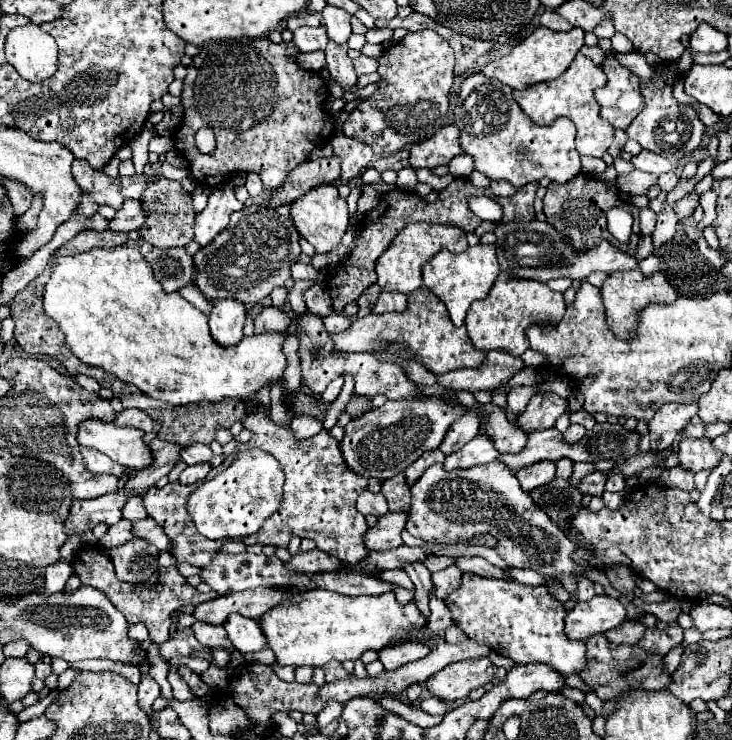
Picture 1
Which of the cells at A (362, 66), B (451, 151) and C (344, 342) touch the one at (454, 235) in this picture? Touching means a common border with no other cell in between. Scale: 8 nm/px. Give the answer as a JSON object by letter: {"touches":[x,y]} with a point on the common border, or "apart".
{"A":"apart","B":"apart","C":{"touches":[414,290]}}

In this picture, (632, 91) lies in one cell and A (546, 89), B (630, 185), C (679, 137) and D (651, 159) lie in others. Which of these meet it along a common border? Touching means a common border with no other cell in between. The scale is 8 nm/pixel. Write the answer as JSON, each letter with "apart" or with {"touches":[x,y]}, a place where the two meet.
{"A":{"touches":[597,100]},"B":"apart","C":{"touches":[641,109]},"D":"apart"}

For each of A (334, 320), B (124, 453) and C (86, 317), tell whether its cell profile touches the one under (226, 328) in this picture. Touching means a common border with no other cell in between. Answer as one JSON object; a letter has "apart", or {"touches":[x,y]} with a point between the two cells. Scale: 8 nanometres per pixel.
{"A":"apart","B":"apart","C":{"touches":[217,342]}}

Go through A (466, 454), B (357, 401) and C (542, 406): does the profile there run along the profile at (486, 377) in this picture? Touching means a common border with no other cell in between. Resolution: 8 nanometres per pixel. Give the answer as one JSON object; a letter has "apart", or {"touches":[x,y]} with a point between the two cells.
{"A":"apart","B":"apart","C":"apart"}

